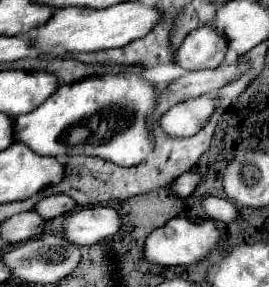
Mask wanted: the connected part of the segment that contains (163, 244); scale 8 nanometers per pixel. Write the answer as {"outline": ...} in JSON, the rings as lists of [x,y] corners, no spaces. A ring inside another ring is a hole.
{"outline":[[[175,217],[167,221],[163,227],[155,229],[145,241],[145,257],[157,265],[173,267],[173,265],[193,265],[205,259],[217,245],[221,233],[211,219],[191,219],[191,217]]]}

